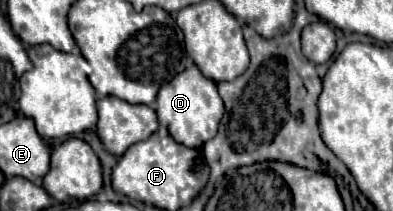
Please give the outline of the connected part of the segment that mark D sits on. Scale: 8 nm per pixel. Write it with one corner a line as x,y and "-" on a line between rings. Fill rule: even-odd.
190,66
162,86
156,98
156,112
160,122
166,122
168,132
176,142
182,142
188,148
200,148
206,140
216,136
220,118
224,114
224,102
216,90
216,82
204,78
198,66

